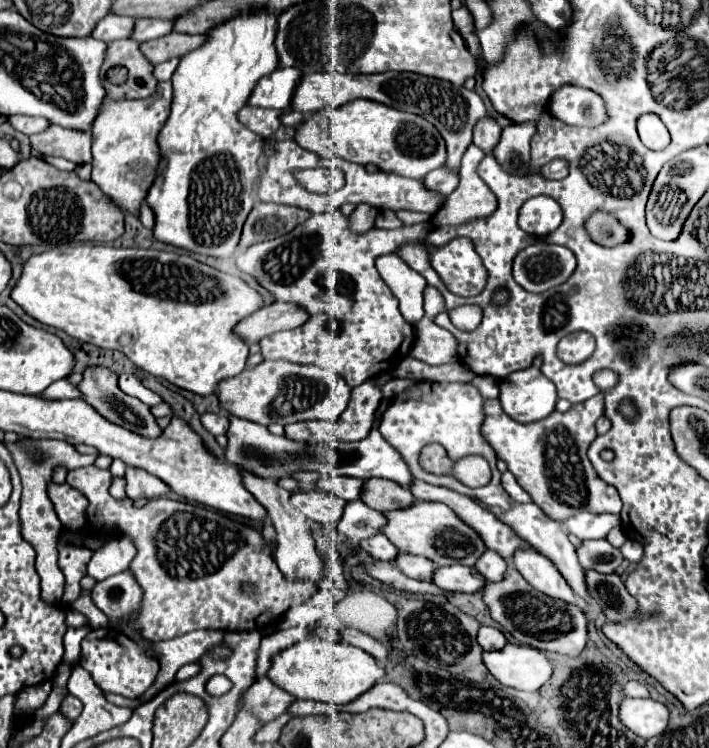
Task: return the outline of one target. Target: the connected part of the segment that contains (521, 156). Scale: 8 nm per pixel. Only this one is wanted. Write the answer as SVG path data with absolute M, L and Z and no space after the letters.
M533 123L507 125L501 133L501 141L493 151L493 157L501 169L509 175L529 175L531 173L531 137L535 133Z

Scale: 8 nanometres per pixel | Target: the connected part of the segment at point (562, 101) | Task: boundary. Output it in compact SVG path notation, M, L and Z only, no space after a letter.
M565 85L551 97L549 111L561 117L567 125L601 125L603 123L603 99L587 89Z

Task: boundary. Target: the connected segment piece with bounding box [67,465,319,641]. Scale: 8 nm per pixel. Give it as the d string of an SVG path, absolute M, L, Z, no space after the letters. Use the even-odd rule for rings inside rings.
M95 465L73 469L67 475L67 483L75 489L79 489L89 499L87 519L93 531L105 531L105 529L119 529L123 535L129 535L137 543L137 557L131 561L129 569L135 573L139 585L143 587L143 609L139 611L139 617L135 619L135 625L139 631L151 639L151 641L167 641L175 639L179 635L185 635L195 629L219 629L219 631L263 631L269 625L275 625L283 619L283 615L295 607L307 601L319 585L311 585L309 579L315 579L315 561L311 555L311 573L313 577L291 577L285 571L279 571L275 559L273 559L273 547L269 541L261 535L259 529L249 525L247 519L219 513L215 509L207 509L203 505L189 505L183 501L171 501L171 499L155 499L149 501L145 507L135 507L129 497L125 499L113 499L109 495L111 487L111 473L97 469ZM243 581L255 583L255 595L245 595L241 591Z

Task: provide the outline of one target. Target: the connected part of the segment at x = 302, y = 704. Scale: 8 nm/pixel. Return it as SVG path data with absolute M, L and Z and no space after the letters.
M295 701L289 709L293 715L319 715L325 711L325 703L319 701Z

